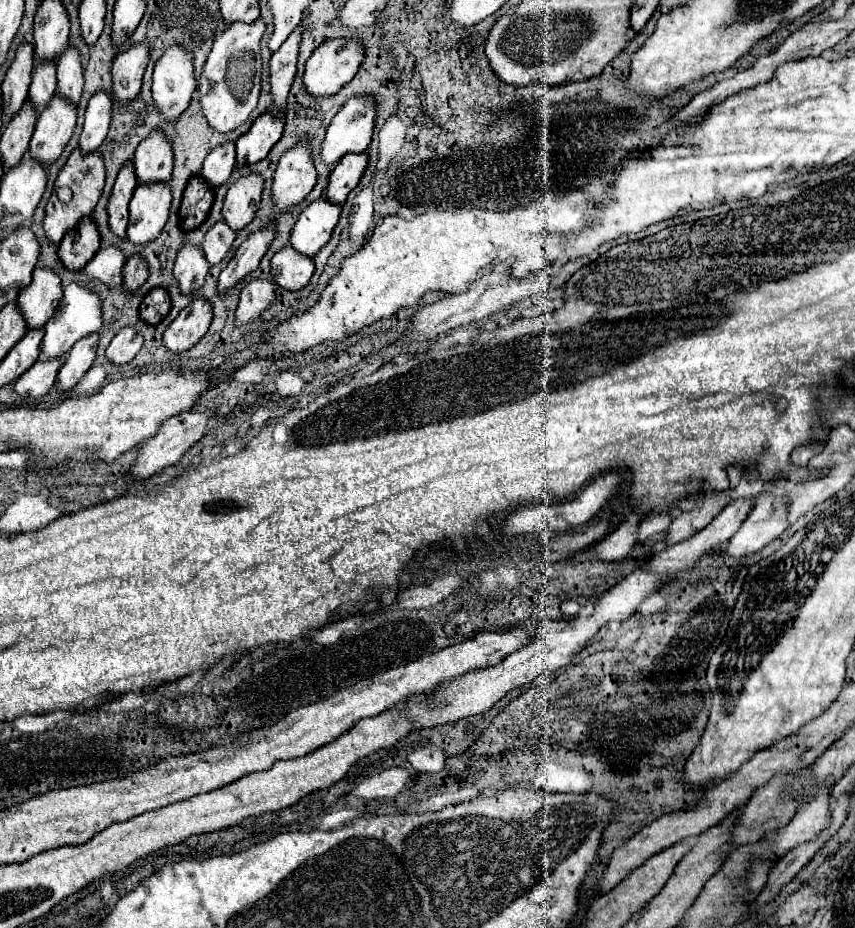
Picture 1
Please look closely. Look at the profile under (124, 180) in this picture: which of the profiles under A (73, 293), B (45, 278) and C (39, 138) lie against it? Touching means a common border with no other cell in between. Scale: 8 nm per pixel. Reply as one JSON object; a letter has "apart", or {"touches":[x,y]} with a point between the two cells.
{"A":"apart","B":"apart","C":"apart"}

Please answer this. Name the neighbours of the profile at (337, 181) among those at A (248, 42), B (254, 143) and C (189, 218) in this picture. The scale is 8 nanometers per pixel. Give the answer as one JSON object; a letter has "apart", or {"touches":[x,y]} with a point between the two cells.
{"A":"apart","B":"apart","C":"apart"}

